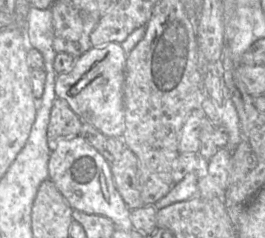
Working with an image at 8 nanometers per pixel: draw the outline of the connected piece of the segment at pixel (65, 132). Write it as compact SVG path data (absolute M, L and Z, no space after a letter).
M56 98L50 112L47 128L47 144L53 151L59 140L79 135L82 119L68 106L67 102Z

